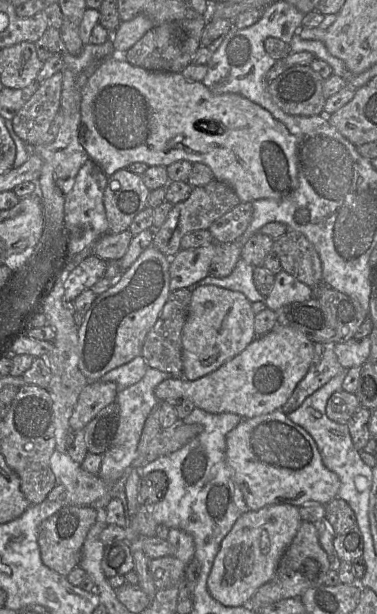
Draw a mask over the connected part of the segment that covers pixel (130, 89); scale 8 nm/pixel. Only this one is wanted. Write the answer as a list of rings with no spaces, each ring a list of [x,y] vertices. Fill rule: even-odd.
[[[112,55],[103,59],[95,68],[87,80],[82,92],[80,103],[81,123],[86,126],[83,132],[79,127],[79,143],[92,159],[107,175],[110,176],[119,169],[125,169],[135,162],[142,162],[148,166],[168,166],[174,161],[188,160],[200,162],[209,166],[213,172],[214,179],[228,184],[238,195],[241,202],[252,203],[258,199],[281,200],[298,187],[297,164],[296,164],[296,138],[287,128],[276,120],[266,109],[251,100],[235,93],[214,94],[202,82],[189,82],[181,73],[150,71],[134,66],[124,60],[122,56]],[[208,123],[216,123],[220,127],[217,133],[205,131]]]

